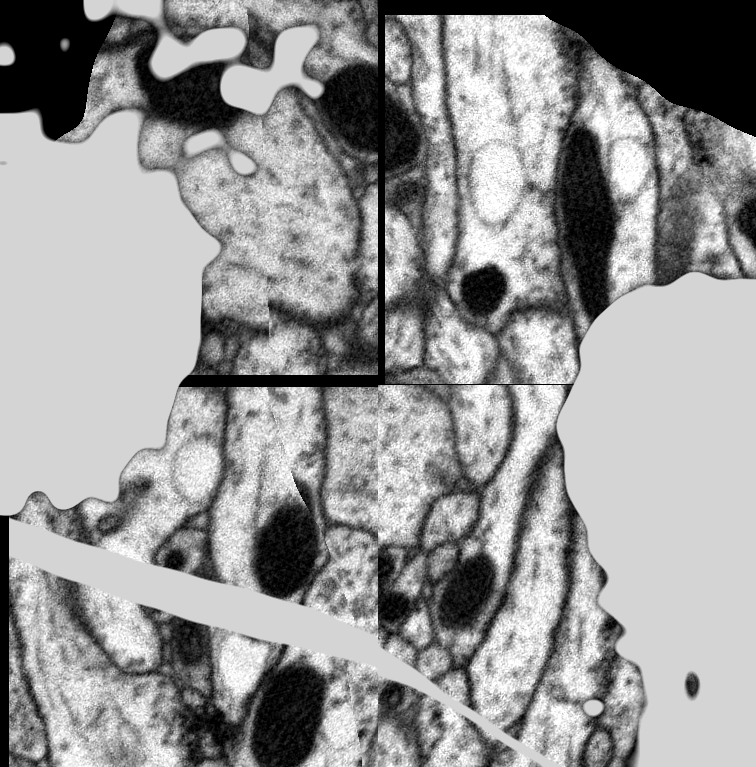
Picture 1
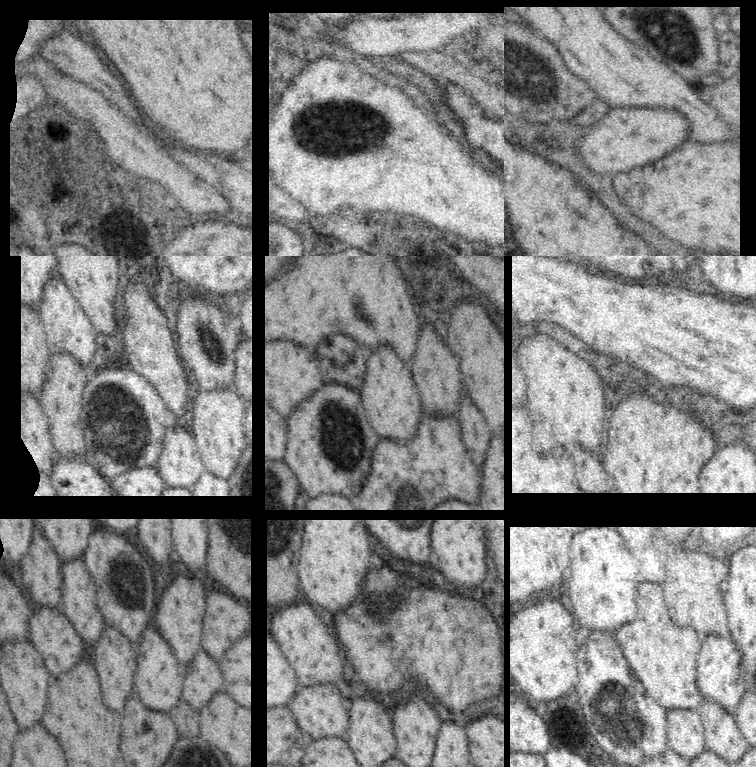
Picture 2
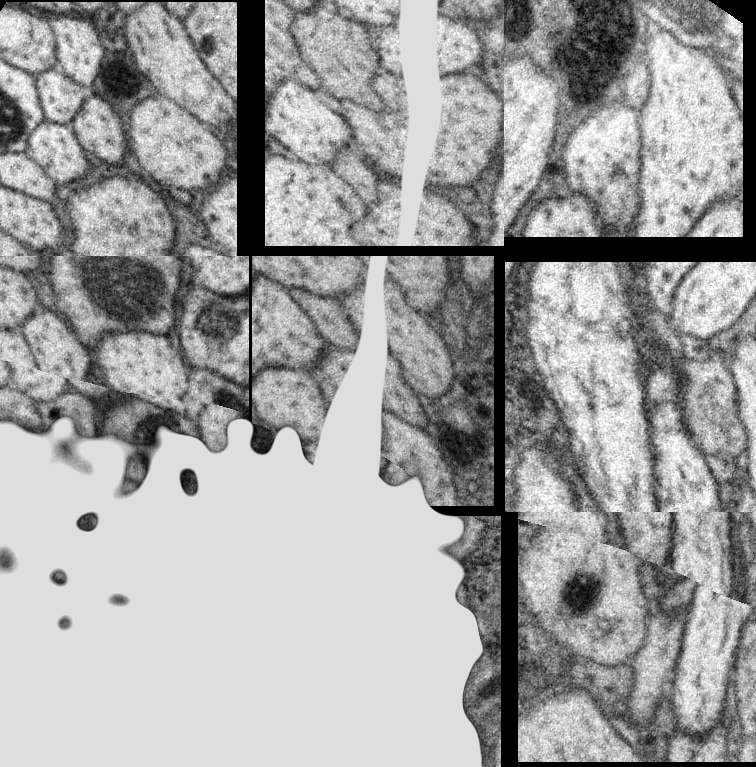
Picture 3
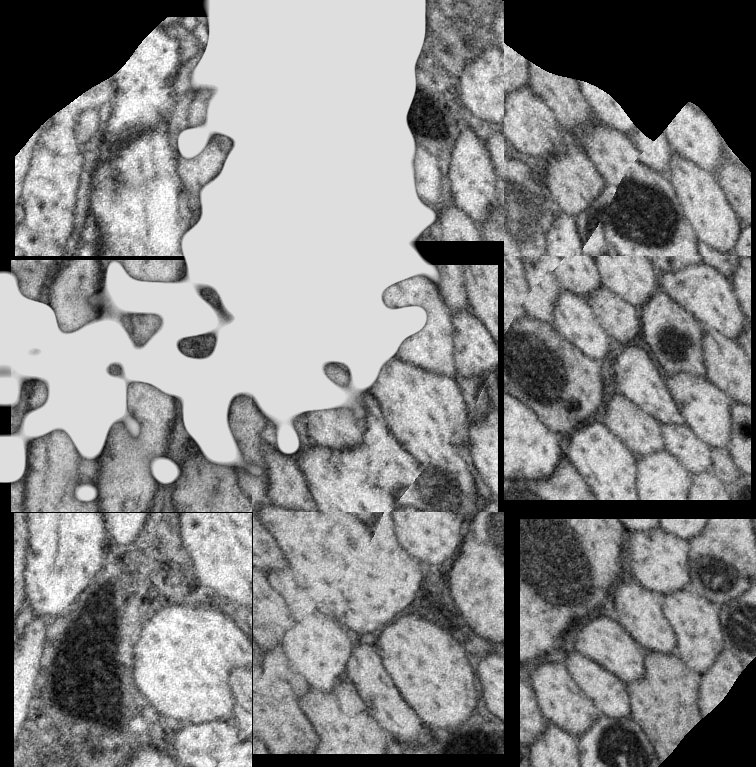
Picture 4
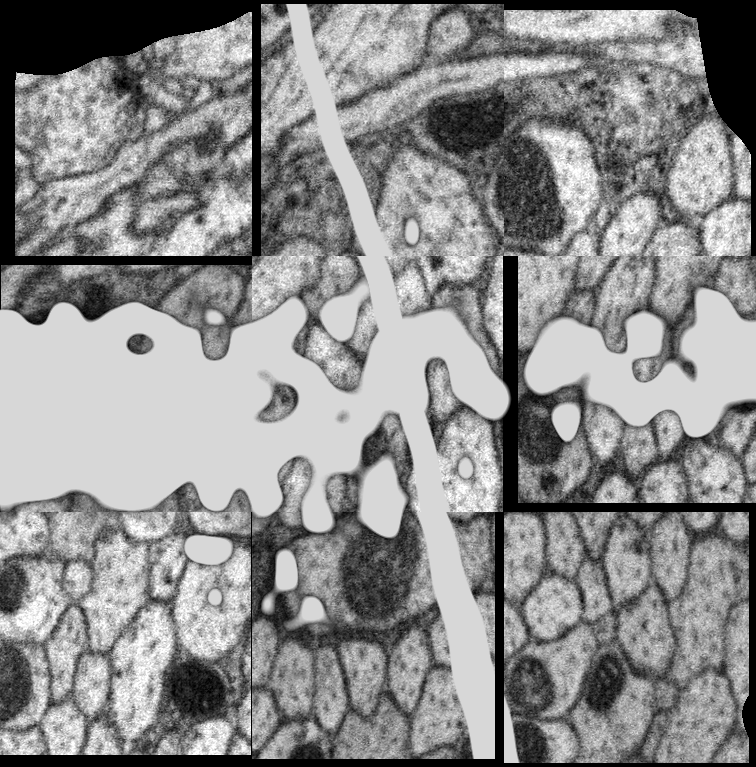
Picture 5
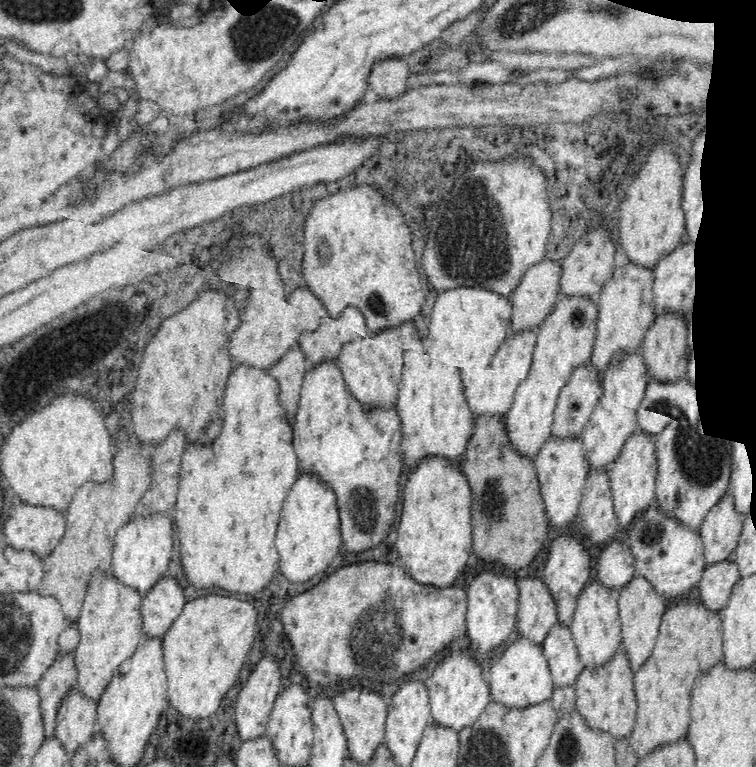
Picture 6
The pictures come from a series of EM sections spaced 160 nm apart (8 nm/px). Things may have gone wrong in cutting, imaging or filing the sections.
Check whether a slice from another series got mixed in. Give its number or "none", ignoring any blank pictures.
1

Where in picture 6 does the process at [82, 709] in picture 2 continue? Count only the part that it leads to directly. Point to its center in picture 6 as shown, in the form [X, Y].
[690, 638]

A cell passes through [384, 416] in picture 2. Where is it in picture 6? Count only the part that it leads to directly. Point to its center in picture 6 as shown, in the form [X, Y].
[372, 366]

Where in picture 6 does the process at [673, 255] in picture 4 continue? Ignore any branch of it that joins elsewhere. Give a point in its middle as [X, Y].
[694, 454]

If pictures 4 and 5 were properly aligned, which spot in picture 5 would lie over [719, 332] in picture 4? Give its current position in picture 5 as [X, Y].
[686, 544]

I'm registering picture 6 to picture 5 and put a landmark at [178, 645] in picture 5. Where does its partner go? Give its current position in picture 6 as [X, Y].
[168, 713]

